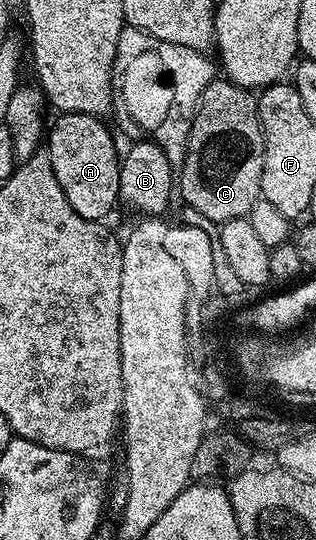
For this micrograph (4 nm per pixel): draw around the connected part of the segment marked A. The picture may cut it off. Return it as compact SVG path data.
M64 113L56 116L57 124L50 126L47 131L47 150L49 153L49 160L51 161L51 169L55 169L55 177L59 181L59 185L63 189L63 193L67 197L67 201L71 201L71 209L75 209L75 213L79 213L79 217L87 217L88 219L95 219L98 221L104 220L105 214L112 209L113 206L118 206L121 190L119 189L119 173L121 172L121 159L119 158L119 151L117 155L117 147L113 144L113 135L104 127L102 120L96 115L66 115Z

